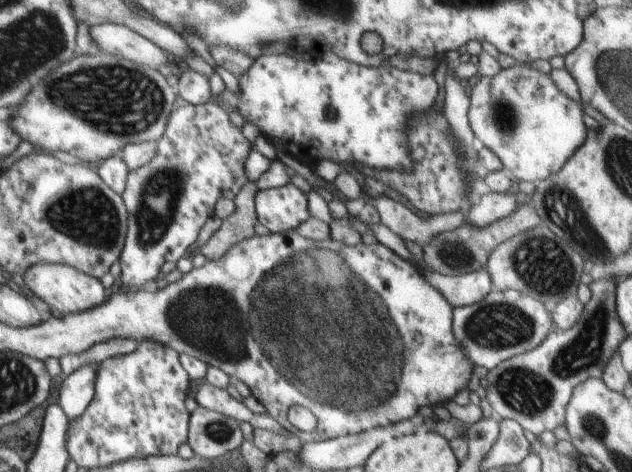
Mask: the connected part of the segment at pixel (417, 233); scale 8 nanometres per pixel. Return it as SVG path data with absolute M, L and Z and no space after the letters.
M366 193L363 197L378 210L381 224L384 224L394 234L398 234L399 238L420 244L422 247L424 244L428 244L432 238L436 238L438 234L457 230L464 224L464 212L462 211L431 215L424 219L392 198L386 196L372 198Z

